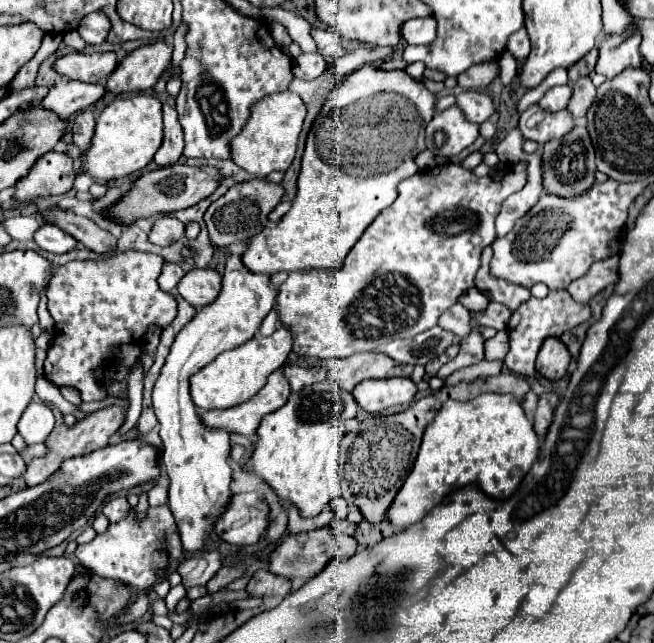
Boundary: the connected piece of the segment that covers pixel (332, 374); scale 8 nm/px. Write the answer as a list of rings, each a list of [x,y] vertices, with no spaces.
[[[296,353],[288,355],[288,361],[306,361],[314,367],[324,367],[328,371],[328,381],[340,389],[352,391],[364,379],[386,379],[386,377],[410,377],[412,365],[400,365],[382,353],[354,353],[344,359],[316,359],[316,357],[298,357]]]

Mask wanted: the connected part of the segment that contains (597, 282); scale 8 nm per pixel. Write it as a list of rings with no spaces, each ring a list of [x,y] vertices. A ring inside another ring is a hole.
[[[610,257],[594,263],[584,277],[578,277],[568,285],[568,293],[576,303],[588,303],[606,285],[618,281],[618,257]]]

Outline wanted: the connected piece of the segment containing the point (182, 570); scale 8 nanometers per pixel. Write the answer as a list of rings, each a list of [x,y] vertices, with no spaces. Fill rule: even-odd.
[[[200,551],[186,561],[178,565],[178,573],[182,575],[182,585],[194,587],[194,585],[206,585],[222,567],[218,551]]]

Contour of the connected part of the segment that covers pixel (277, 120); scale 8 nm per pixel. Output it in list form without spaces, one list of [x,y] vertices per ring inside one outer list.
[[[292,91],[274,93],[270,97],[260,99],[258,105],[252,107],[252,115],[244,125],[242,133],[232,141],[234,163],[260,179],[264,179],[272,171],[286,173],[296,155],[298,135],[302,131],[304,117],[306,117],[306,105]]]

